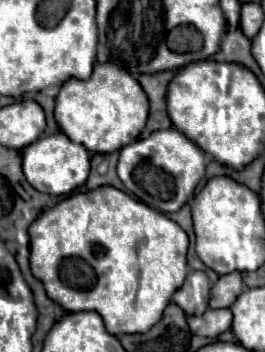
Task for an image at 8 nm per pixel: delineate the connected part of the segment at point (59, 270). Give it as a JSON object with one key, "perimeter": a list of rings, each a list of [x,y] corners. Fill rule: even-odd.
{"perimeter":[[[100,186],[90,192],[78,192],[68,196],[54,208],[42,212],[28,228],[28,234],[30,268],[32,274],[44,284],[48,296],[58,302],[66,312],[98,312],[104,320],[106,330],[114,336],[148,332],[148,328],[152,328],[160,320],[164,308],[172,300],[172,294],[182,286],[188,272],[186,232],[162,212],[140,204],[140,200],[112,186]],[[78,260],[80,264],[84,264],[84,268],[90,266],[94,274],[78,274]]]}

